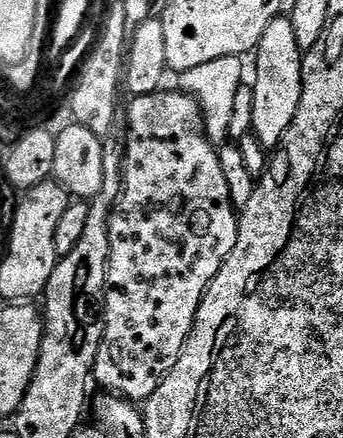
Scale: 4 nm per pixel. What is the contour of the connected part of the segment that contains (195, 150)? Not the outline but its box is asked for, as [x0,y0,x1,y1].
[94,91,239,403]

